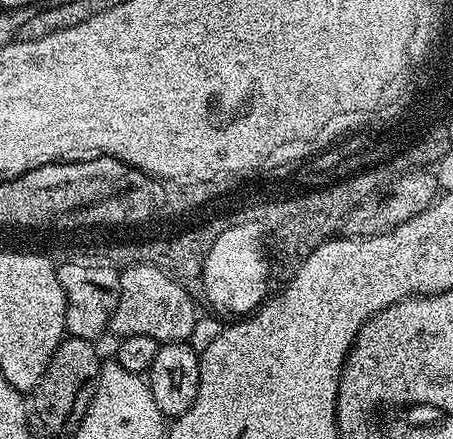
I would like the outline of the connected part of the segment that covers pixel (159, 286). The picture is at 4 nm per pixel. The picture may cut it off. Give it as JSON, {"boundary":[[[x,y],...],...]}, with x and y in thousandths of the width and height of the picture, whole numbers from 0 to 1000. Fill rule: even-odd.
{"boundary":[[[291,599],[287,608],[263,620],[267,670],[258,688],[258,706],[245,718],[243,754],[256,756],[256,768],[320,761],[329,770],[353,779],[413,779],[430,756],[430,692],[422,674],[375,629],[358,608]]]}

